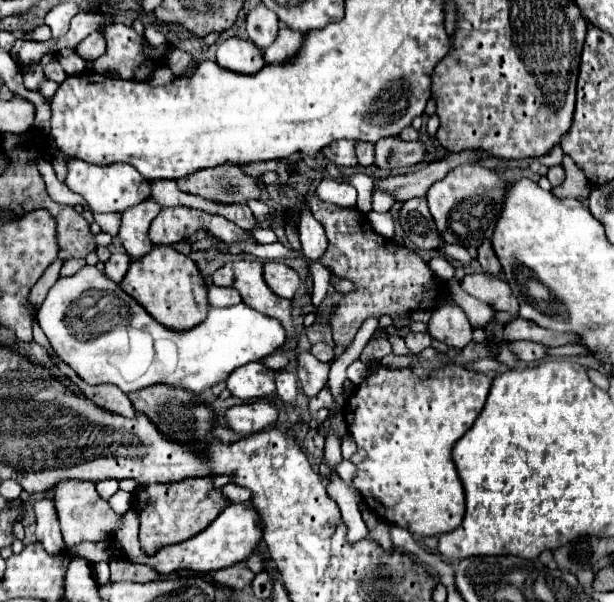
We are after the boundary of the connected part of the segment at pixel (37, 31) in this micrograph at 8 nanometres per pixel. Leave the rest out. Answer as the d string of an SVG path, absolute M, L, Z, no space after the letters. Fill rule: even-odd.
M42 24L36 27L30 35L23 35L22 38L24 38L24 40L45 42L51 39L51 30L47 25Z

